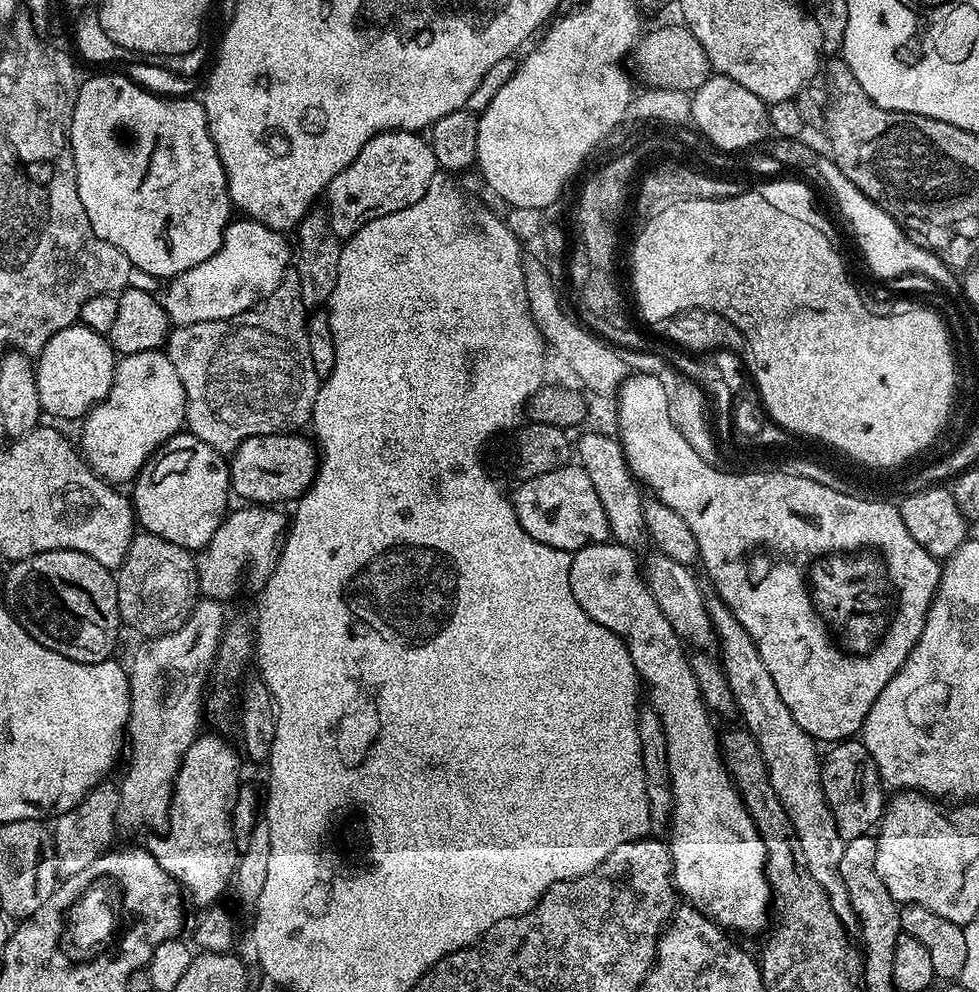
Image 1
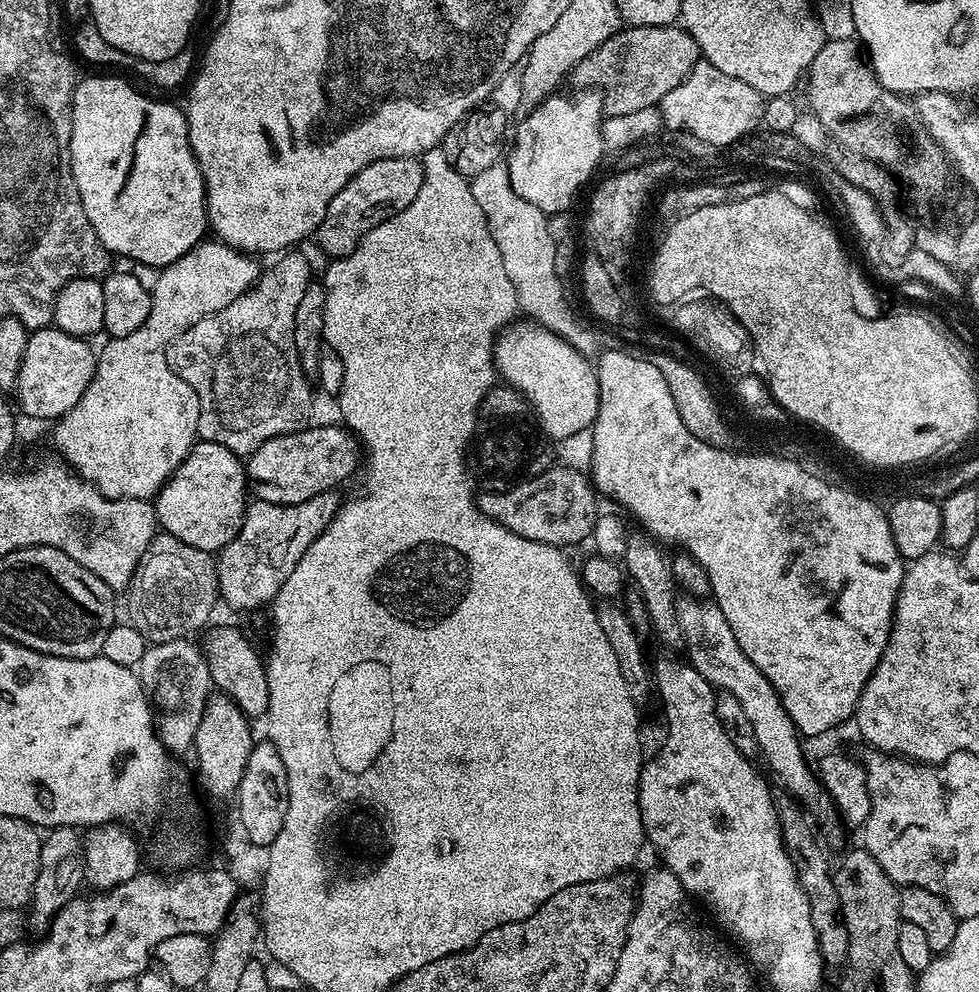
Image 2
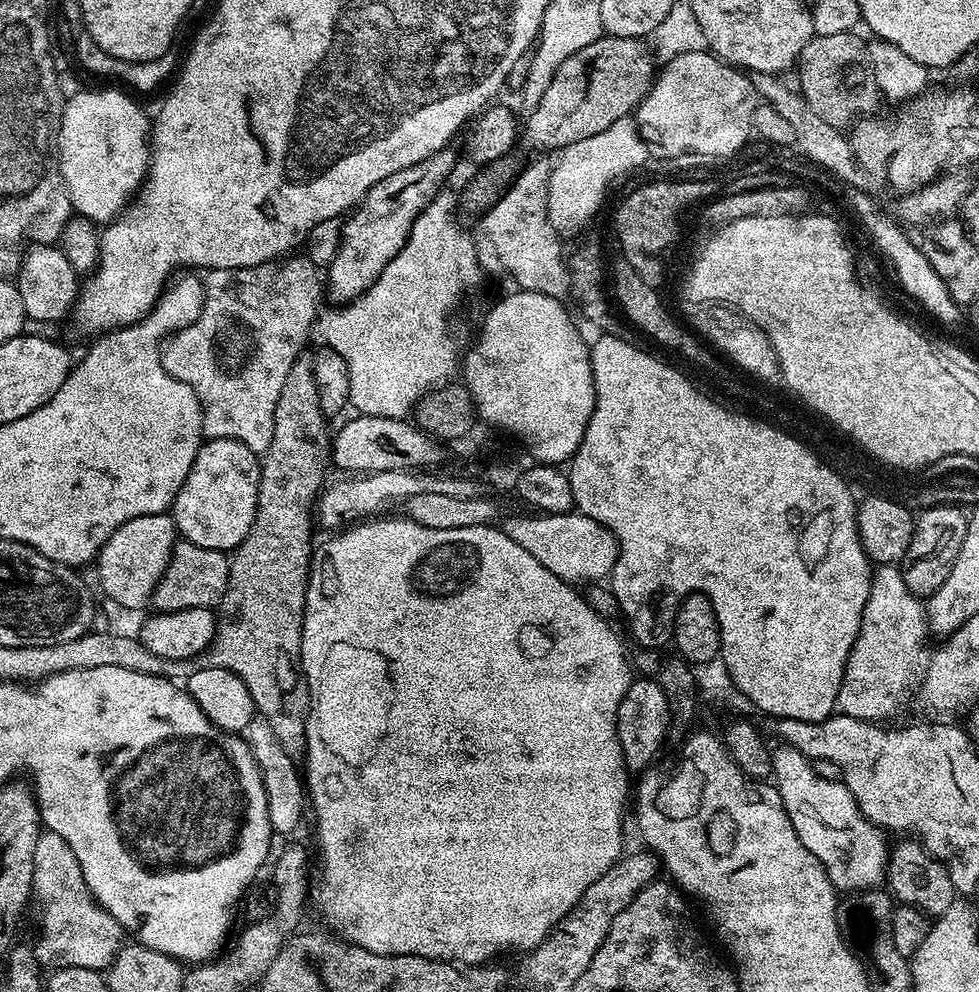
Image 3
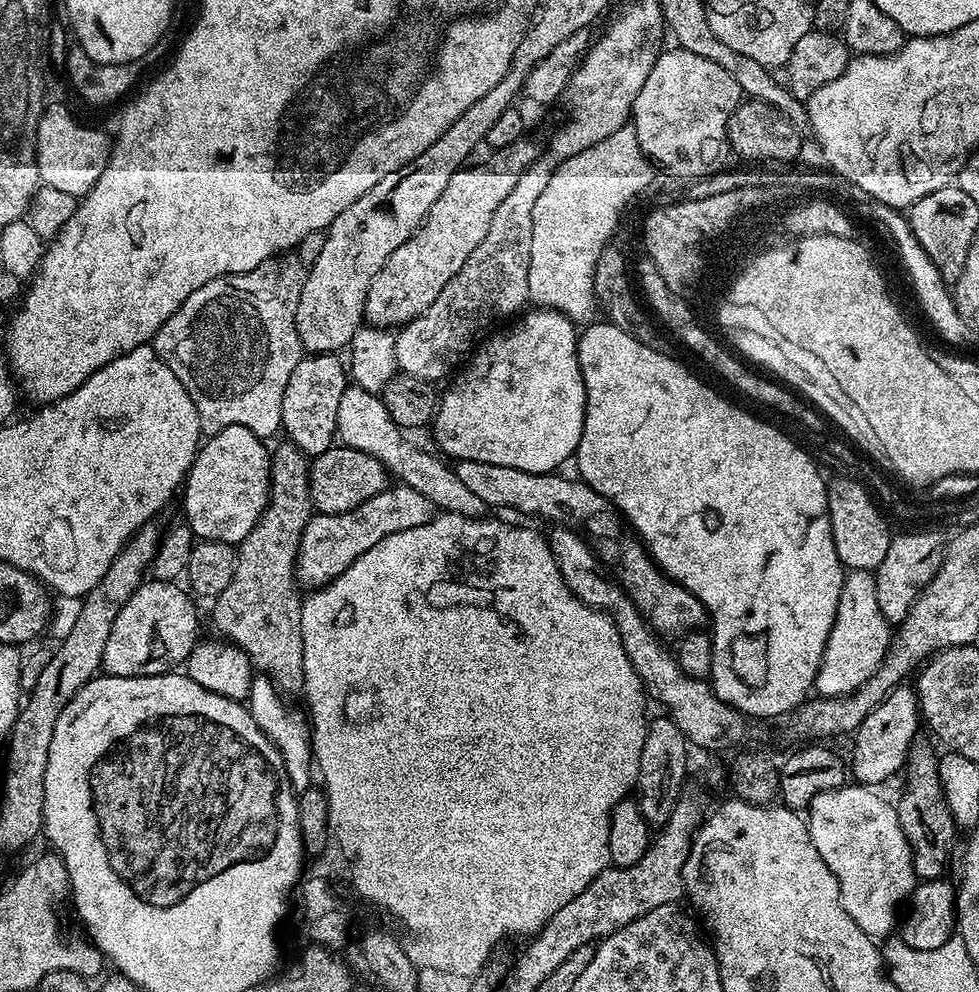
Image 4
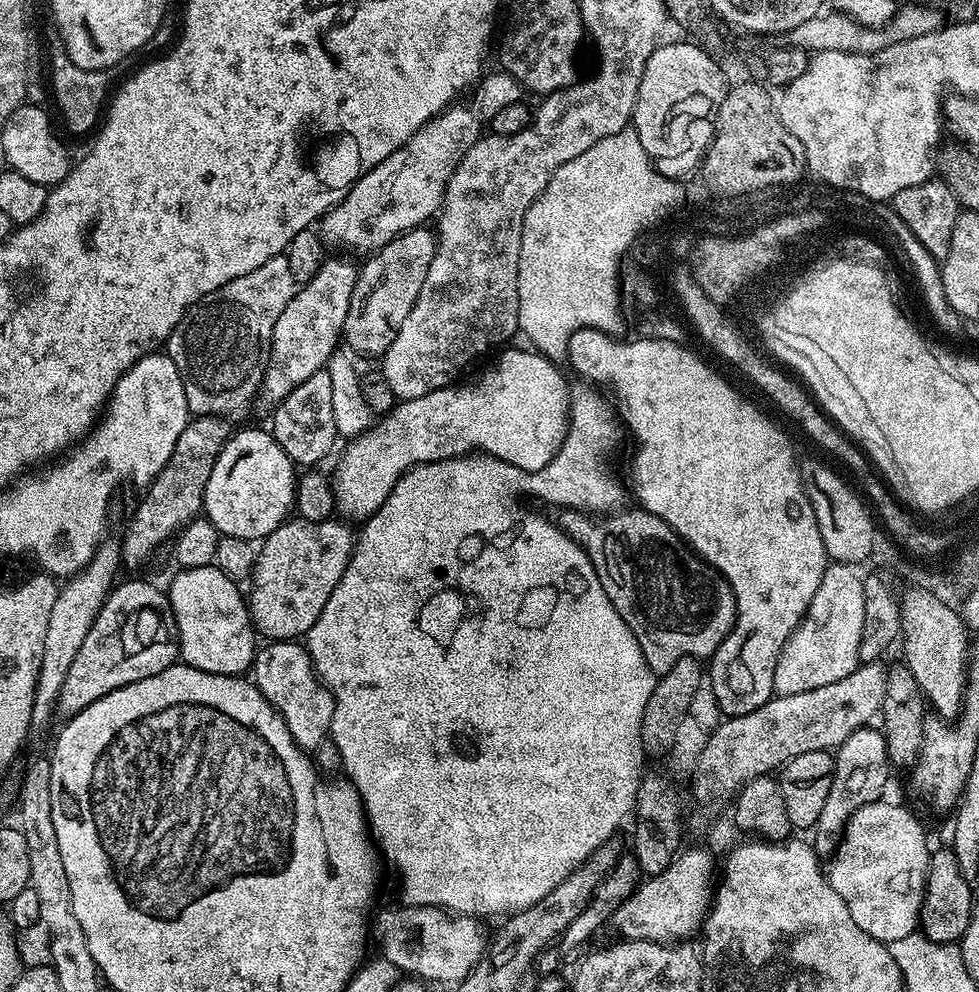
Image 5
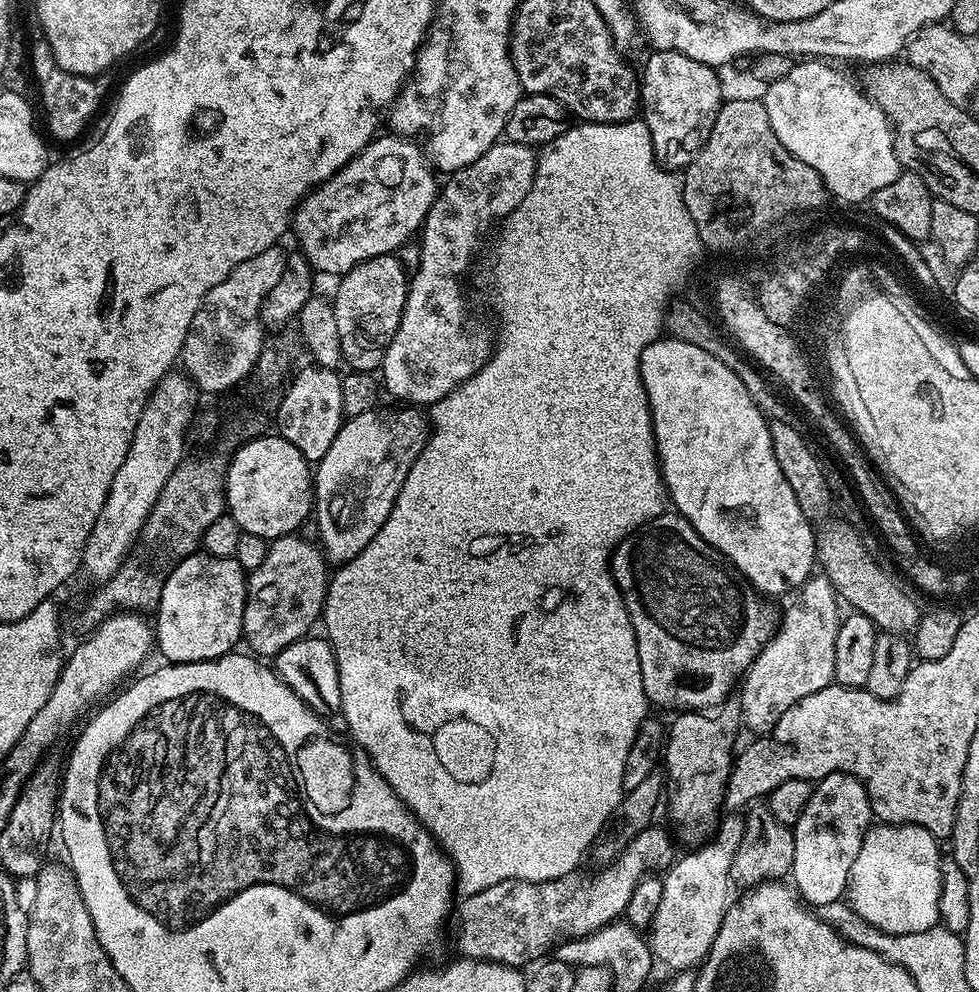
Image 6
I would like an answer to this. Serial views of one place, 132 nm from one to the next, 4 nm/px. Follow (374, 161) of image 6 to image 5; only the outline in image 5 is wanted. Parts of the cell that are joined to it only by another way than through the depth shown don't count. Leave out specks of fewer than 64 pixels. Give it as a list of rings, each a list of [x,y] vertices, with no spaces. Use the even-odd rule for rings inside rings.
[[[495,71],[489,76],[487,73],[479,81],[478,87],[471,93],[473,96],[469,104],[453,103],[439,116],[427,120],[401,148],[394,150],[394,154],[390,154],[390,158],[374,166],[374,170],[364,173],[358,183],[348,191],[346,198],[342,198],[342,202],[333,204],[332,209],[320,217],[318,231],[321,240],[329,249],[349,248],[352,252],[371,254],[404,232],[427,225],[428,219],[431,216],[433,219],[439,213],[444,203],[444,192],[448,188],[454,170],[460,165],[460,159],[467,154],[470,146],[474,146],[474,142],[478,142],[480,137],[485,135],[486,126],[491,125],[494,114],[498,114],[502,106],[521,103],[522,86],[520,83],[506,71]]]

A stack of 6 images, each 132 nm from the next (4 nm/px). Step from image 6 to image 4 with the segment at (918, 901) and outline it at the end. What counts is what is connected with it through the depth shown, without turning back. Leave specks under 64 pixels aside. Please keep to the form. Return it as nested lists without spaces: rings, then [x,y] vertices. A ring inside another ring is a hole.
[[[855,782],[845,783],[842,788],[826,790],[826,794],[818,794],[818,798],[809,802],[806,823],[818,854],[822,854],[822,862],[830,866],[830,874],[834,874],[838,882],[846,914],[850,914],[850,918],[858,922],[858,926],[867,936],[888,938],[893,935],[898,924],[896,911],[900,912],[902,905],[912,895],[918,877],[912,865],[912,851],[906,842],[906,834],[902,834],[896,809],[891,803],[887,804],[876,792],[879,791]]]

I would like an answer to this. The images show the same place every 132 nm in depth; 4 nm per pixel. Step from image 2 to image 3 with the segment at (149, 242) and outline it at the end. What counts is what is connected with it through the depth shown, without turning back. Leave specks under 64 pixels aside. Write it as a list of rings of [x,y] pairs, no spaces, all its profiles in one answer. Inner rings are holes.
[[[116,86],[100,87],[104,88],[73,96],[71,93],[65,99],[56,157],[73,209],[93,224],[104,226],[128,207],[147,177],[150,116],[131,100],[127,91]]]

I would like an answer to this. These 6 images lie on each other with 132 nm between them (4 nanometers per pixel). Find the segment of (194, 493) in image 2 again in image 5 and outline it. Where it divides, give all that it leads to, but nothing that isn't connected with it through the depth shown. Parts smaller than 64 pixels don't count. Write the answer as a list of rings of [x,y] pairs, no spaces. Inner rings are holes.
[[[244,428],[241,432],[233,431],[224,443],[224,449],[214,462],[214,470],[210,470],[210,482],[206,482],[204,491],[203,515],[216,527],[221,536],[242,538],[253,542],[263,541],[278,526],[289,519],[296,503],[296,486],[298,479],[297,465],[278,446],[271,431],[260,428]]]

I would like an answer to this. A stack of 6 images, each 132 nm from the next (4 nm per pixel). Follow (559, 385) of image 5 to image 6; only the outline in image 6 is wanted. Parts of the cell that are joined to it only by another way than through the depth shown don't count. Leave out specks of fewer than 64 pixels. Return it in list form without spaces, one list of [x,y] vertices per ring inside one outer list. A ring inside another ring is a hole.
[[[377,406],[366,414],[349,416],[341,424],[334,442],[330,442],[330,450],[314,468],[314,519],[320,527],[319,547],[322,549],[329,565],[339,566],[350,562],[366,546],[370,546],[370,538],[382,530],[386,518],[390,518],[390,510],[400,493],[402,482],[406,482],[406,474],[410,474],[410,466],[418,458],[430,435],[428,420],[421,409],[416,406],[396,406],[400,408],[383,408]]]

